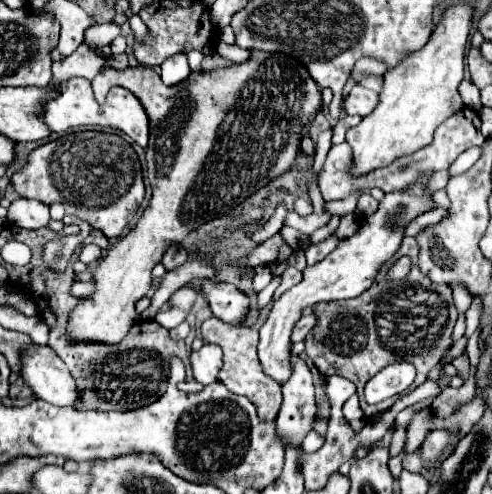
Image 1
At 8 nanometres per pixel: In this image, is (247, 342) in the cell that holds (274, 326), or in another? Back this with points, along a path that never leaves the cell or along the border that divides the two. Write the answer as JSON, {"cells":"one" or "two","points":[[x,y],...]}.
{"cells":"two","points":[[258,331],[260,333],[258,356],[263,371],[265,375],[268,375],[282,386]]}

